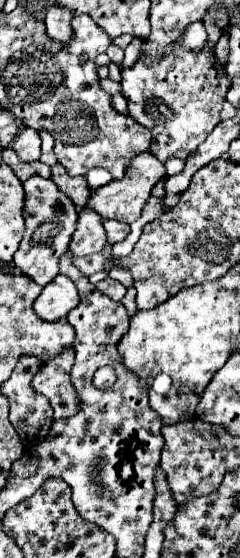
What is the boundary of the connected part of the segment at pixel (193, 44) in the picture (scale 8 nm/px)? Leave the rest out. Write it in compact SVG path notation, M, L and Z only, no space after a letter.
M193 21L193 25L187 25L187 29L183 31L183 37L179 37L179 45L187 49L201 49L205 41L207 41L207 31L203 21Z

